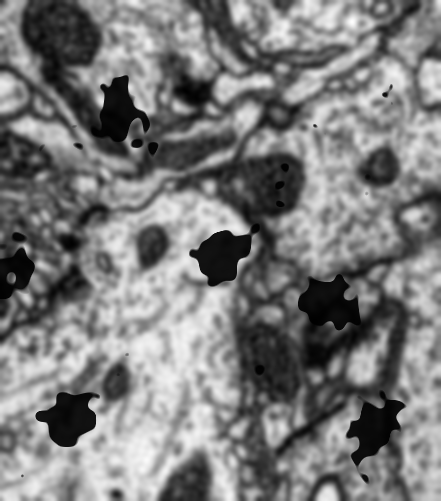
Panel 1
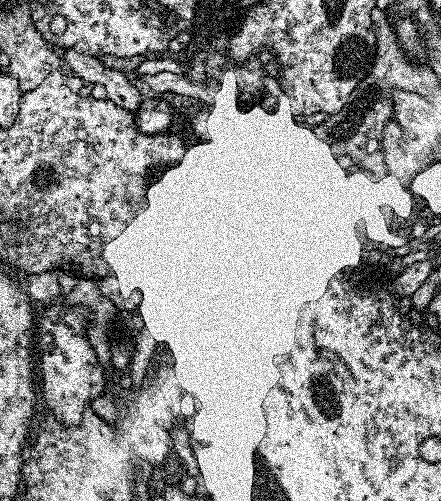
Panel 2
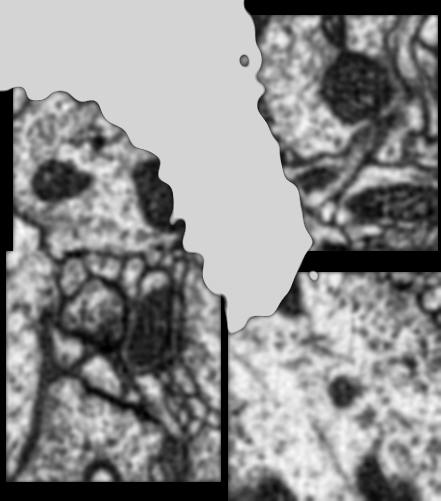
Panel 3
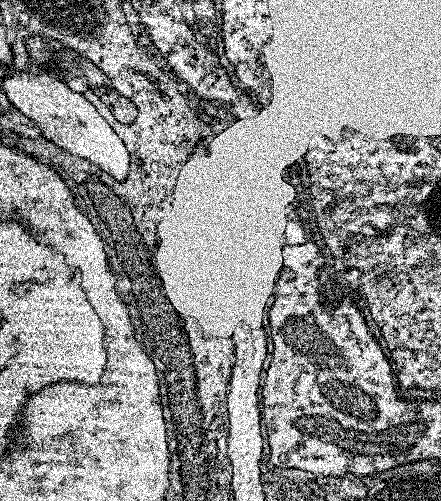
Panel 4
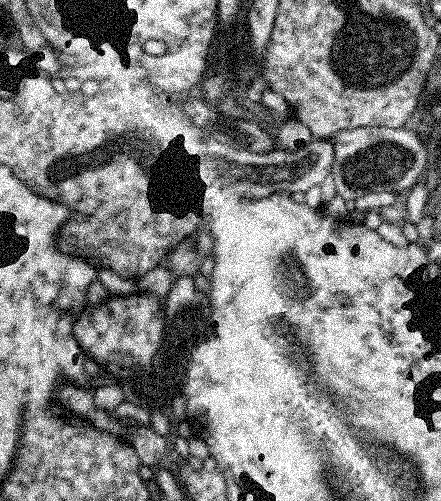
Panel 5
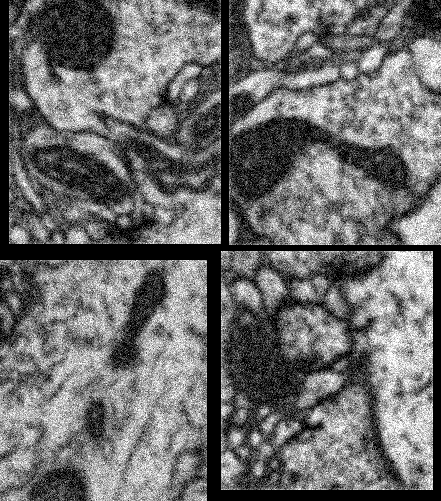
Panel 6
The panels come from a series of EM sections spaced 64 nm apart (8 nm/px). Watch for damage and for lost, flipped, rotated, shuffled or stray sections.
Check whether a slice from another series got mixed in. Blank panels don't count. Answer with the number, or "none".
4

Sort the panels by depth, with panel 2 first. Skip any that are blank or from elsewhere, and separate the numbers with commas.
2, 1, 3, 6, 5

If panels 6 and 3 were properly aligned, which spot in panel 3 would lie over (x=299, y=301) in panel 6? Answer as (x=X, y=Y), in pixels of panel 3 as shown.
(x=109, y=277)

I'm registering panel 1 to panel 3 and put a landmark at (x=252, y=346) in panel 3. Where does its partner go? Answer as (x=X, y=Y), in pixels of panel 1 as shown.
(x=168, y=308)

